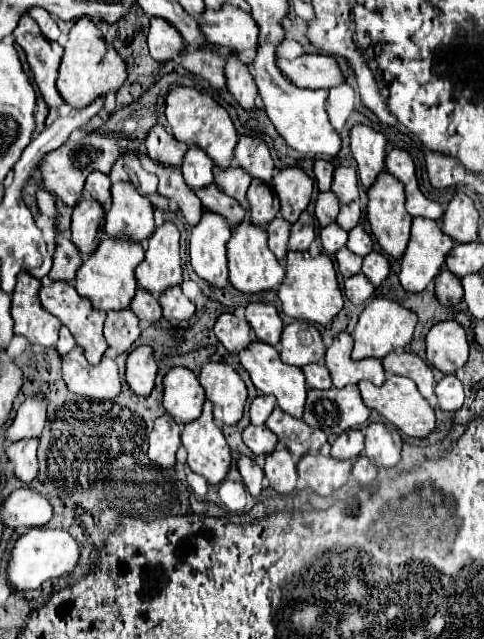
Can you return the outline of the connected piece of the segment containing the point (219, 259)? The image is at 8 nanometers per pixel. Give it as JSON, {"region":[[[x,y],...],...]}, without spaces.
{"region":[[[203,211],[201,221],[191,229],[189,253],[193,271],[215,287],[227,285],[227,255],[225,243],[231,225],[225,217],[213,211]]]}

